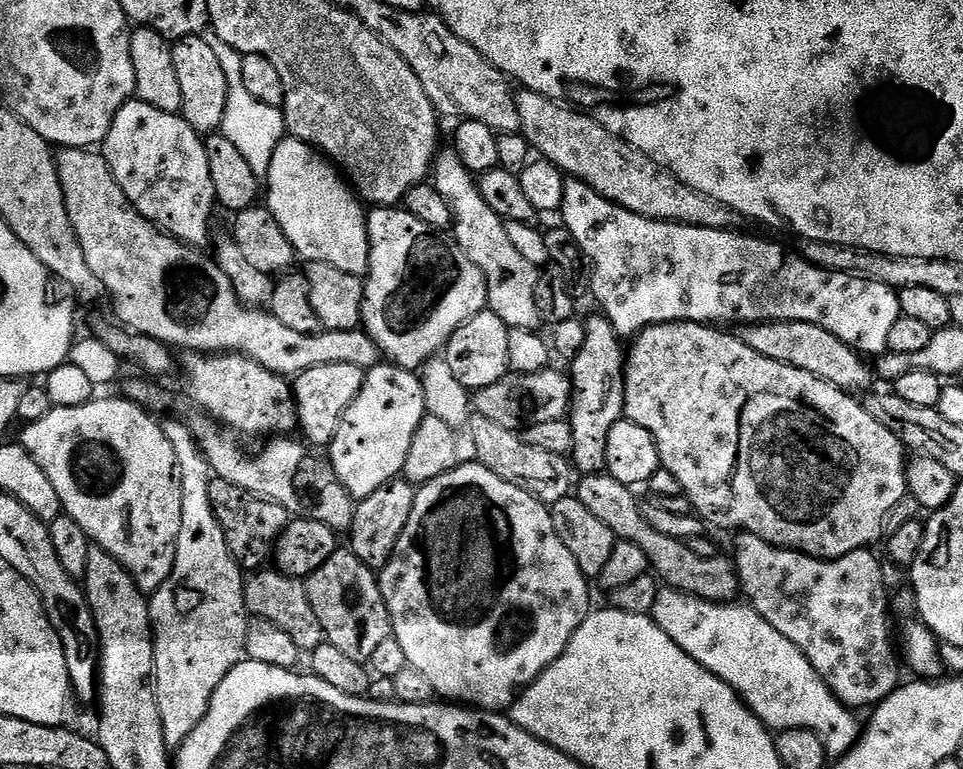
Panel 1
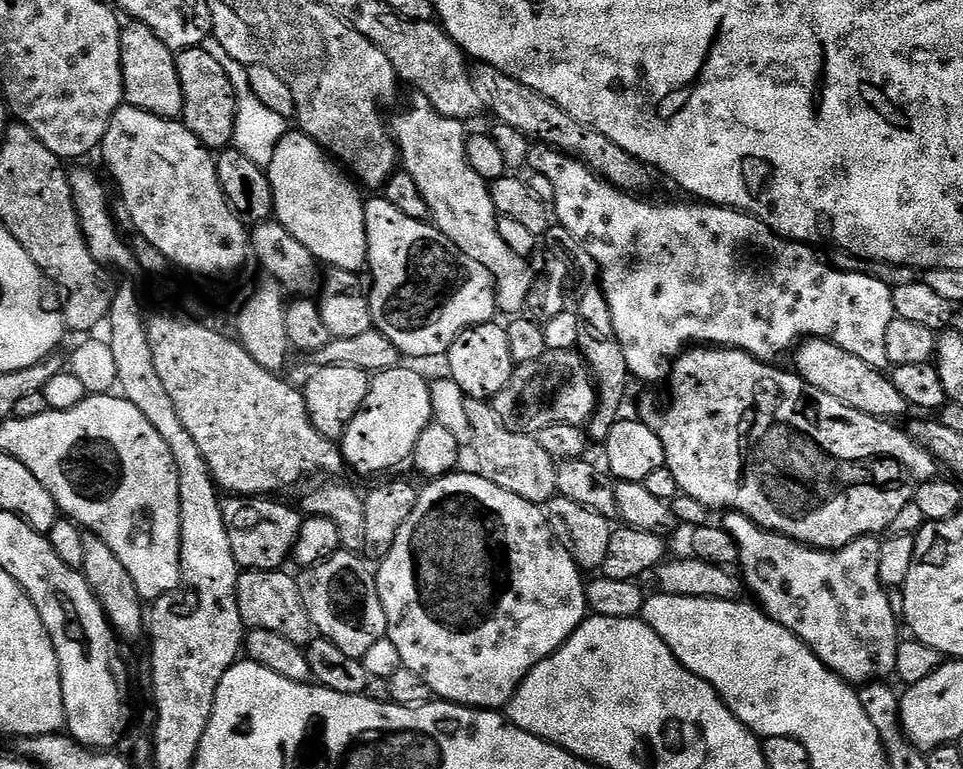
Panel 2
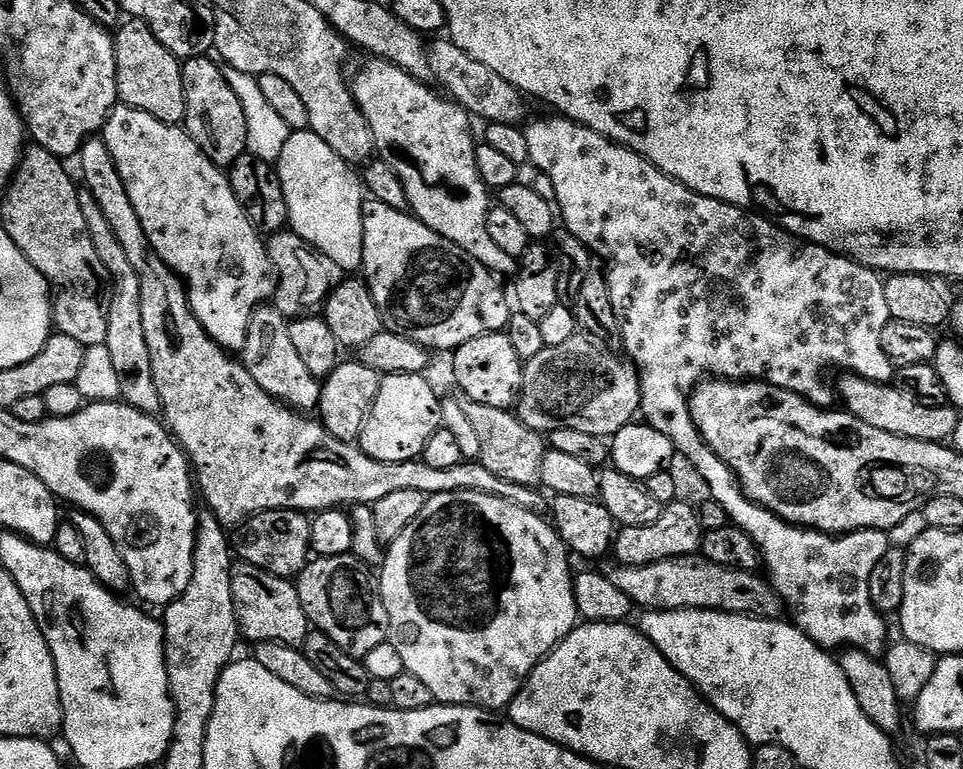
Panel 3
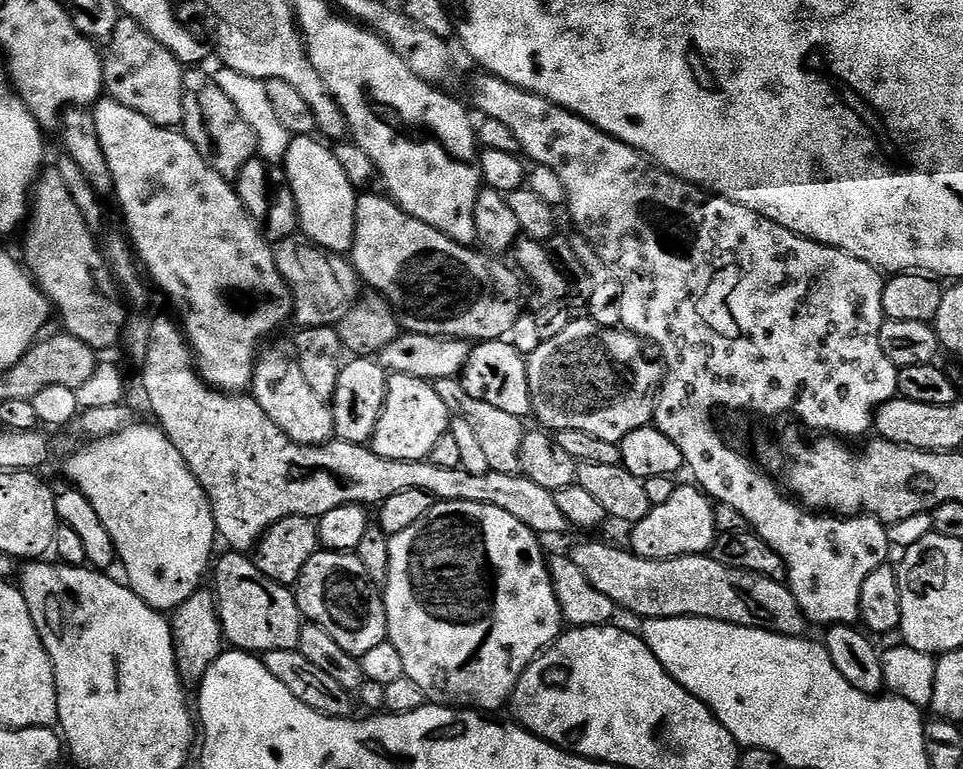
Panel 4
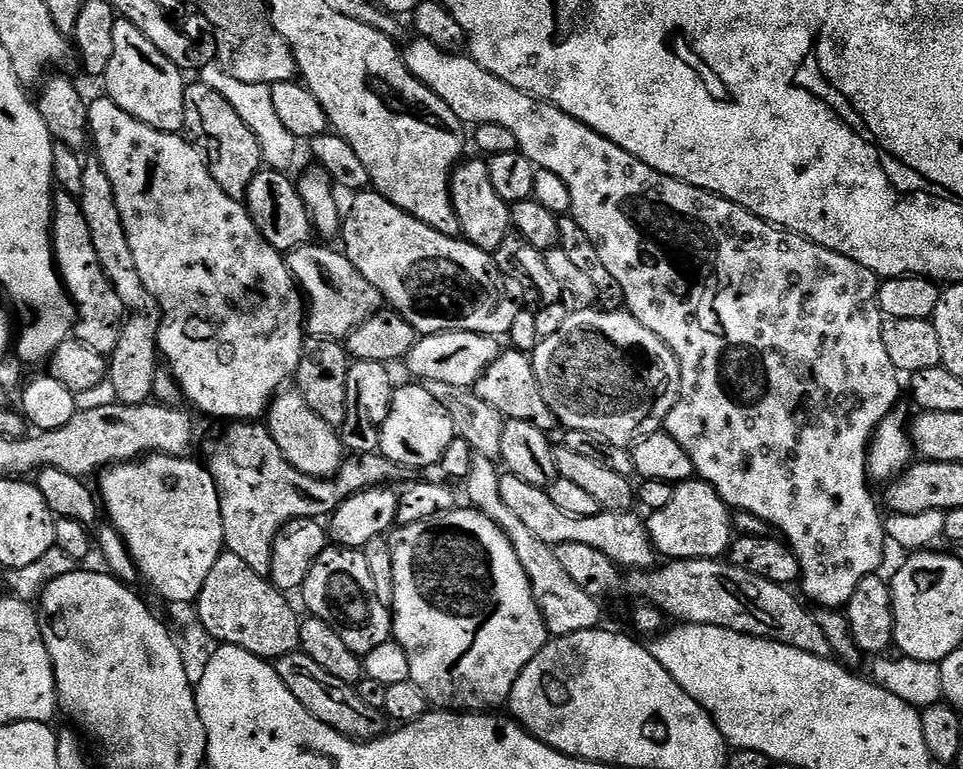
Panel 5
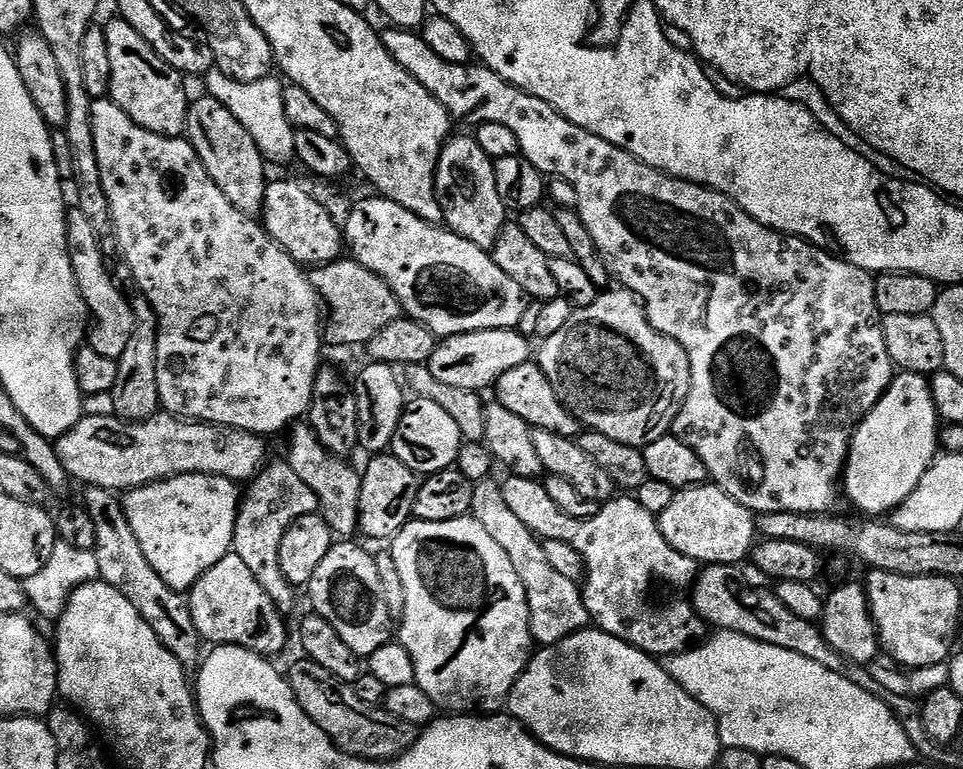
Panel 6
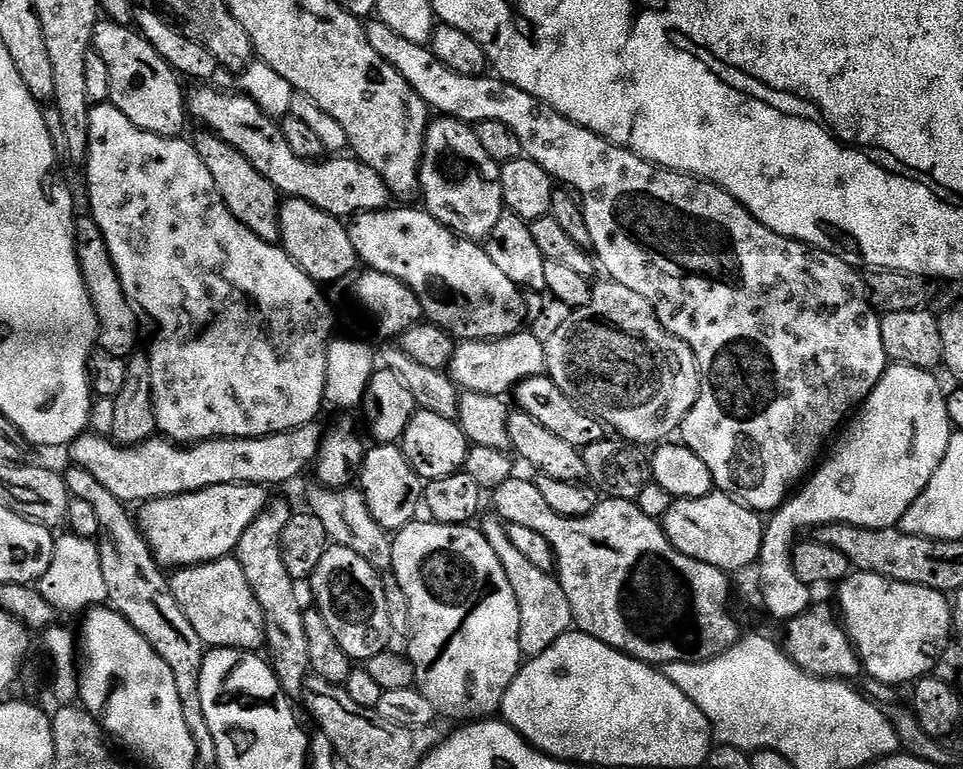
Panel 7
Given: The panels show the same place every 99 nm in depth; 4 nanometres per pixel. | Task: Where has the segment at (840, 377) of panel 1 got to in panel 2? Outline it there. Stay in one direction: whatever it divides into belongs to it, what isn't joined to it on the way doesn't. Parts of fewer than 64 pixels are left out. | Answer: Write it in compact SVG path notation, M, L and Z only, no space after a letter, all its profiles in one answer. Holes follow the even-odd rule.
M810 336L795 345L791 356L793 364L791 367L797 376L804 379L810 386L818 386L818 390L822 390L822 394L830 394L830 398L838 398L838 402L842 402L862 414L896 418L892 416L900 416L903 412L909 411L906 398L902 398L902 394L898 394L891 378L881 369L862 362L862 358L857 358L855 354L850 354L850 350L842 350L842 346L838 346L834 342Z

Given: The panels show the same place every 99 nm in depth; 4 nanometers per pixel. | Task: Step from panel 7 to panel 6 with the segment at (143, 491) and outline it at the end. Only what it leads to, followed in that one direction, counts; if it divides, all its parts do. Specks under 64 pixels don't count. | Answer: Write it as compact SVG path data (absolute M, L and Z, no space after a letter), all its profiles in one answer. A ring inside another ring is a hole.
M157 414L148 420L128 423L116 416L94 418L83 415L67 434L55 441L58 458L73 481L81 480L81 485L108 488L117 494L127 493L133 488L145 488L147 484L157 484L160 480L169 480L186 474L221 476L233 482L251 482L265 471L269 463L268 444L269 441L265 437L255 436L253 432L189 422L180 419L179 416L167 414Z

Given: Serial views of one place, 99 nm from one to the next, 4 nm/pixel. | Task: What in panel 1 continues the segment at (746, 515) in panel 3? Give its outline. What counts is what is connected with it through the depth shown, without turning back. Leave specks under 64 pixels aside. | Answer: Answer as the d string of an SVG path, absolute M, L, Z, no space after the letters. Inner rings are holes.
M572 180L565 183L564 201L559 208L559 215L564 215L563 227L574 234L578 242L583 259L592 263L592 296L600 303L599 311L607 316L612 324L612 329L622 338L635 338L644 328L649 328L655 324L673 324L674 322L690 322L691 324L706 324L709 326L743 326L746 324L765 324L771 320L785 320L786 322L810 322L814 326L822 326L822 330L830 330L834 338L842 338L846 346L850 346L855 352L863 354L868 358L883 356L888 351L890 342L890 330L894 322L898 322L900 314L900 298L897 289L890 286L882 286L882 282L870 282L869 280L858 280L842 275L840 272L831 272L825 268L814 266L810 261L795 251L787 252L780 244L775 244L772 240L763 240L760 236L747 236L741 230L710 230L709 228L699 228L698 226L686 226L685 224L671 224L661 220L651 220L642 218L590 190L580 180ZM749 532L739 533L735 540L734 563L739 591L745 596L743 599L762 614L762 618L782 634L782 638L790 638L790 642L806 654L810 666L814 666L816 673L845 708L872 710L882 703L901 683L902 664L897 649L896 652L892 649L892 628L888 625L890 592L888 596L880 560L872 550L860 548L837 560L819 560L801 552L792 552L789 548L775 548Z

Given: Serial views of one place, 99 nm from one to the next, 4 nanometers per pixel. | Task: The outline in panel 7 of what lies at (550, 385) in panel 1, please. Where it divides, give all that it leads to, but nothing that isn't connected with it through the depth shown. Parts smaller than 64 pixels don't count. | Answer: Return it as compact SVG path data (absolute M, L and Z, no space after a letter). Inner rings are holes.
M615 282L607 283L597 283L590 302L572 310L566 322L555 331L554 338L544 342L546 375L566 398L574 401L587 416L599 420L605 429L613 428L617 437L632 444L656 446L679 429L694 402L698 402L700 367L690 346L662 327L642 294L634 294L634 290L626 290L626 286Z

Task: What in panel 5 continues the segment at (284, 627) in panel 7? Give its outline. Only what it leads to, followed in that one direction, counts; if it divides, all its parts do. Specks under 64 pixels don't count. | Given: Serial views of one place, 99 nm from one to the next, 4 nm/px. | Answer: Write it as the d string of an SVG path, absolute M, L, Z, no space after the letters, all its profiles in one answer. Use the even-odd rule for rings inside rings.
M232 422L225 428L228 429L224 437L217 442L212 457L206 460L207 470L220 492L224 546L262 577L271 573L274 542L290 521L303 516L327 517L356 492L391 485L391 480L400 480L406 475L405 469L393 460L368 454L360 459L349 459L335 478L307 476L284 457L278 442L263 423Z

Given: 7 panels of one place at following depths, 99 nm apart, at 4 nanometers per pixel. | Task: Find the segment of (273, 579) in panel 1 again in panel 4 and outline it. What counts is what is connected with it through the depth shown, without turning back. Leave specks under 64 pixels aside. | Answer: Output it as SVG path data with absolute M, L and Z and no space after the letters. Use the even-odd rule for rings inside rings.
M233 551L227 555L214 564L214 595L225 641L233 649L253 654L296 650L302 617L293 589L266 578L247 555Z

